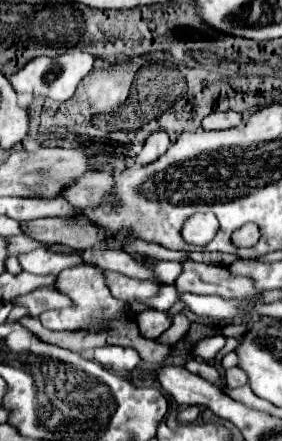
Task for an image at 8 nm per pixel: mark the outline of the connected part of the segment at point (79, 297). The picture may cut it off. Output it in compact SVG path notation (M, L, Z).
M76 265L76 267L64 269L58 275L58 279L56 279L56 287L74 301L74 307L42 313L40 315L40 321L42 321L42 325L46 329L68 331L68 329L84 329L84 327L90 327L90 325L100 327L104 319L124 319L128 315L128 305L124 301L118 301L118 299L112 297L110 289L106 287L104 273L98 267Z

